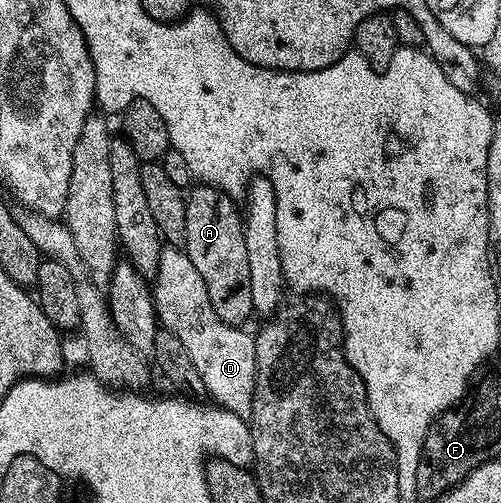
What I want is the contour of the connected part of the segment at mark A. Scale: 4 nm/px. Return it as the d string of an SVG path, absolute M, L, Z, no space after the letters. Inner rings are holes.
M197 184L186 197L186 235L182 248L198 275L202 275L202 283L206 283L214 315L227 325L247 326L247 321L254 317L254 298L250 295L244 218L237 202L220 189Z

